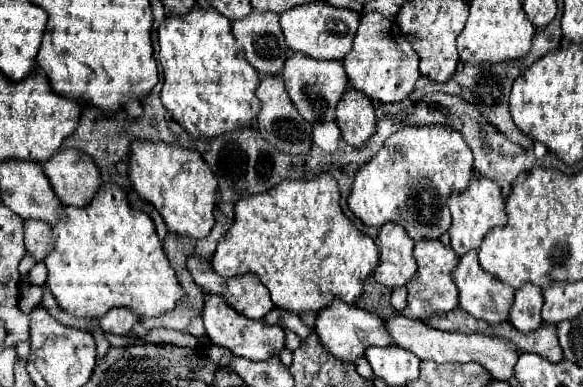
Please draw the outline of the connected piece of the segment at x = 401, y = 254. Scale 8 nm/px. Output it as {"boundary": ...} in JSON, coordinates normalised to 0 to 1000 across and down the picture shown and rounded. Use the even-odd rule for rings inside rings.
{"boundary":[[[657,579],[650,594],[650,687],[640,718],[667,744],[695,739],[715,703],[708,672],[708,620],[681,579]]]}

